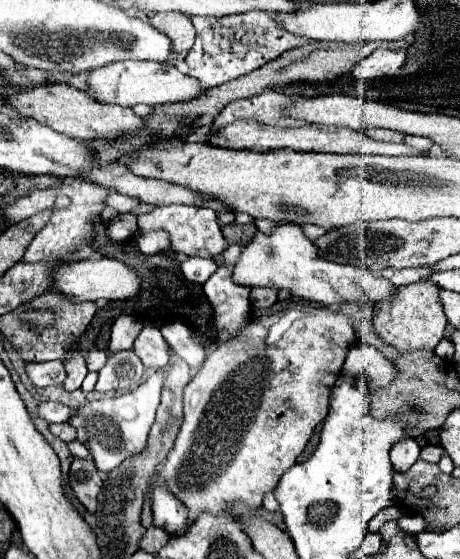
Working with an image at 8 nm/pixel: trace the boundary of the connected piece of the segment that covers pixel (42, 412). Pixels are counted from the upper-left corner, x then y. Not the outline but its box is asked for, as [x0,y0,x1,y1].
[37,402,71,422]

